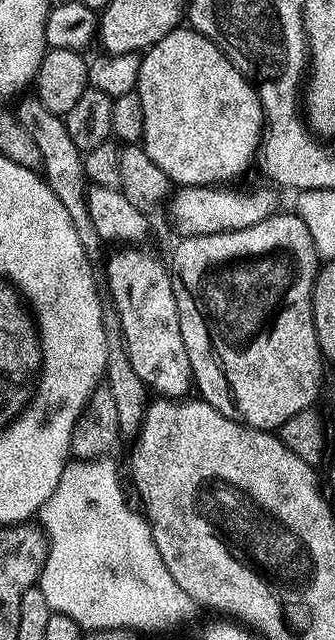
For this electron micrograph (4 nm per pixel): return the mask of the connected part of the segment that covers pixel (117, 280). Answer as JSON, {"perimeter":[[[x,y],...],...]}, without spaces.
{"perimeter":[[[119,248],[111,259],[106,259],[110,301],[119,317],[119,329],[133,372],[141,376],[148,391],[156,390],[159,393],[156,395],[167,400],[183,400],[193,390],[193,363],[188,358],[188,344],[181,340],[172,277],[166,265],[163,267],[139,249]]]}

